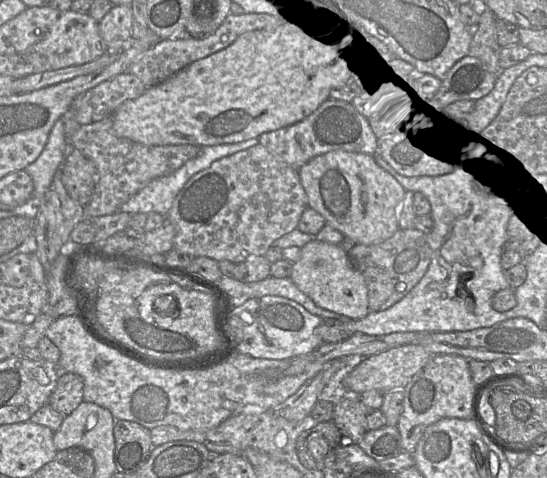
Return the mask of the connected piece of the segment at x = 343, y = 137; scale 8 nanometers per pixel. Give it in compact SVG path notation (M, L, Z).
M328 99L323 102L312 114L298 123L283 127L278 130L265 132L258 137L262 144L270 153L281 161L298 170L311 159L335 150L364 153L374 155L379 150L380 138L375 133L372 121L364 118L351 103Z

